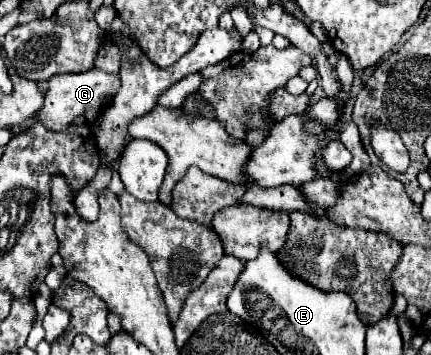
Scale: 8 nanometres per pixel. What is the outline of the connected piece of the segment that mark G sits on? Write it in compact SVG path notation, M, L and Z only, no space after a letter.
M91 68L87 72L81 74L59 74L59 76L51 76L51 80L47 82L49 88L45 92L45 106L39 112L39 122L43 122L49 130L65 130L69 128L79 116L85 116L85 122L89 122L89 118L93 116L99 118L103 114L105 108L105 100L113 98L115 92L119 92L119 76L117 74L109 74L97 68Z

